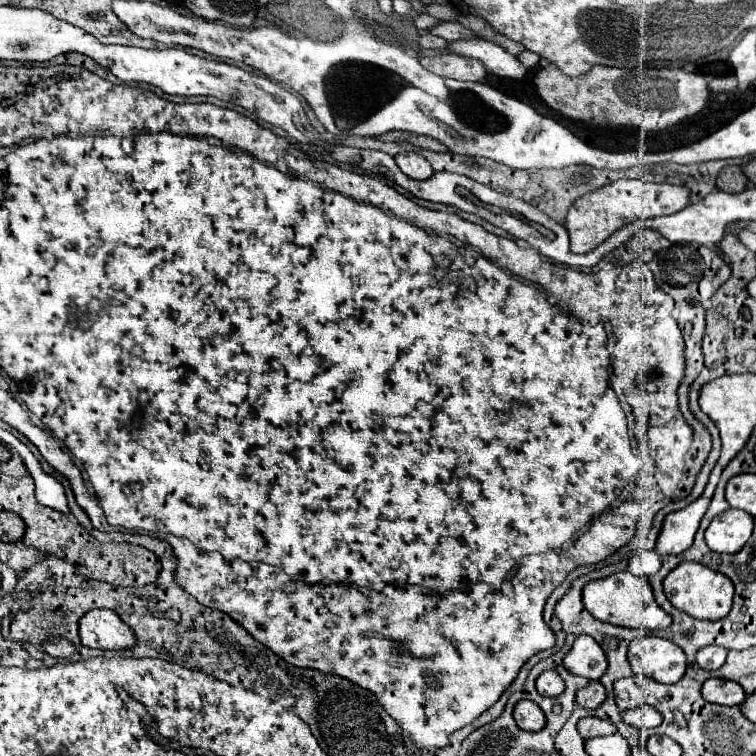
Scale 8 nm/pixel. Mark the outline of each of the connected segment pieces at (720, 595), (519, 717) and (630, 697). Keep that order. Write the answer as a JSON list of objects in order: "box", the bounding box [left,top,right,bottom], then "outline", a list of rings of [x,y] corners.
[{"box":[663,561,733,621],"outline":[[[681,561],[663,581],[665,587],[665,595],[667,599],[679,609],[685,611],[687,615],[695,617],[695,619],[709,619],[709,621],[717,621],[723,619],[729,611],[731,611],[731,603],[733,603],[733,583],[727,575],[721,575],[719,571],[703,565],[703,563],[695,563],[695,561]]]},{"box":[513,701,545,731],"outline":[[[519,701],[513,709],[513,717],[525,731],[539,731],[545,727],[545,715],[535,701]]]},{"box":[615,677,647,711],"outline":[[[625,677],[615,681],[615,701],[619,711],[625,711],[625,709],[635,709],[639,705],[645,705],[647,697],[633,677]]]}]

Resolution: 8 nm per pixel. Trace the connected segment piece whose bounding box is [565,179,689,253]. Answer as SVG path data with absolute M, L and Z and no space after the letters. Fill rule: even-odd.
M619 179L577 199L567 215L565 227L571 237L571 251L587 253L627 223L661 215L673 215L689 205L689 189L669 183L647 183L641 179Z

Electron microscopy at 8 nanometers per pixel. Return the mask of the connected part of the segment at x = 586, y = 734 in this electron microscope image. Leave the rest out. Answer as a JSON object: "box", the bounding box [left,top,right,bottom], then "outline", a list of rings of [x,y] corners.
{"box":[577,717,615,739],"outline":[[[583,717],[577,723],[577,731],[583,739],[593,739],[593,737],[601,737],[601,735],[611,735],[615,733],[615,725],[607,723],[599,717]]]}

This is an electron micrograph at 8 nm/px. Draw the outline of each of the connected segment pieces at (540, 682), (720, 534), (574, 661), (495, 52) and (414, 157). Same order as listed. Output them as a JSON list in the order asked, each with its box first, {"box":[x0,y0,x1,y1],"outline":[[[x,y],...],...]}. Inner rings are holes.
[{"box":[537,671,565,697],"outline":[[[543,671],[537,677],[537,691],[545,697],[557,697],[565,691],[565,683],[557,671]]]},{"box":[705,507,753,553],"outline":[[[729,507],[719,513],[705,531],[705,541],[711,551],[737,553],[753,533],[753,517],[747,511]]]},{"box":[563,635,607,681],"outline":[[[579,635],[563,659],[563,667],[573,675],[597,681],[607,669],[607,657],[599,643],[589,635]]]},{"box":[447,37,527,79],"outline":[[[481,37],[451,41],[447,45],[447,51],[481,61],[483,67],[497,77],[523,79],[525,73],[527,73],[527,69],[517,61],[517,57],[507,53],[501,45],[487,41],[487,39],[481,39]]]},{"box":[395,153,433,181],"outline":[[[399,153],[395,155],[395,161],[399,165],[399,169],[411,177],[411,179],[417,179],[417,181],[423,181],[423,179],[429,179],[433,175],[433,169],[431,165],[427,163],[427,159],[423,159],[419,153]]]}]

